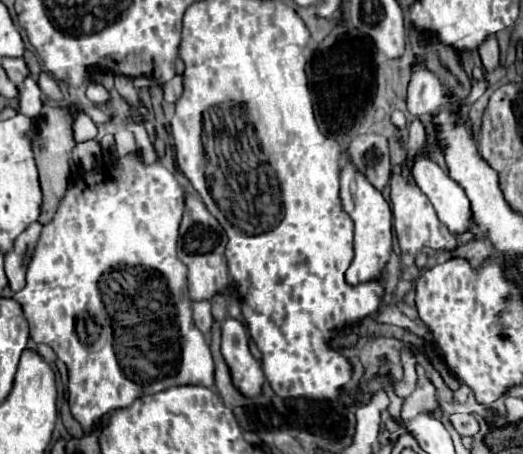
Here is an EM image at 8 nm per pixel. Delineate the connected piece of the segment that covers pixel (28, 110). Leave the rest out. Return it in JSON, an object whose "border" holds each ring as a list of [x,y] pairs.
{"border":[[[28,77],[20,93],[20,111],[32,119],[34,129],[36,129],[36,119],[40,115],[40,109],[42,109],[42,91],[38,83],[32,77]]]}

